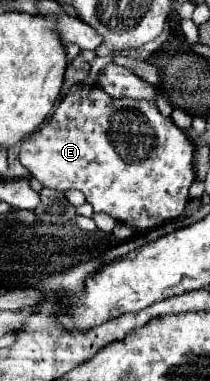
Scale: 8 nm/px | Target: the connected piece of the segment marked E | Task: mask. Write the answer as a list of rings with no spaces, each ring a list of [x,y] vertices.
[[[72,85],[68,95],[62,99],[60,107],[54,111],[54,115],[46,121],[46,125],[42,129],[38,129],[38,133],[30,135],[22,147],[20,147],[20,163],[44,185],[56,191],[68,191],[68,189],[78,189],[86,195],[86,201],[94,207],[96,213],[106,213],[112,215],[114,219],[134,225],[140,231],[148,231],[154,229],[166,221],[178,219],[186,207],[188,201],[188,187],[194,181],[194,167],[192,167],[192,159],[194,159],[194,147],[188,141],[188,137],[184,135],[182,129],[178,129],[172,121],[164,119],[158,111],[158,107],[152,101],[134,101],[134,99],[112,99],[104,89],[100,89],[98,85]]]

